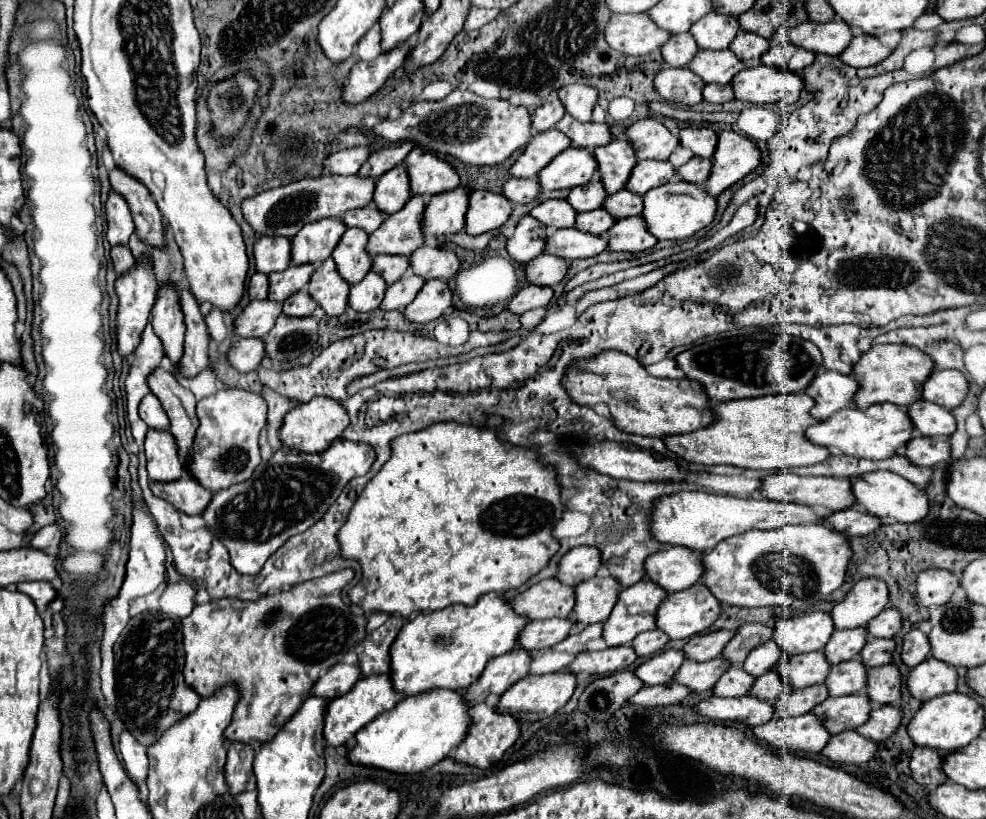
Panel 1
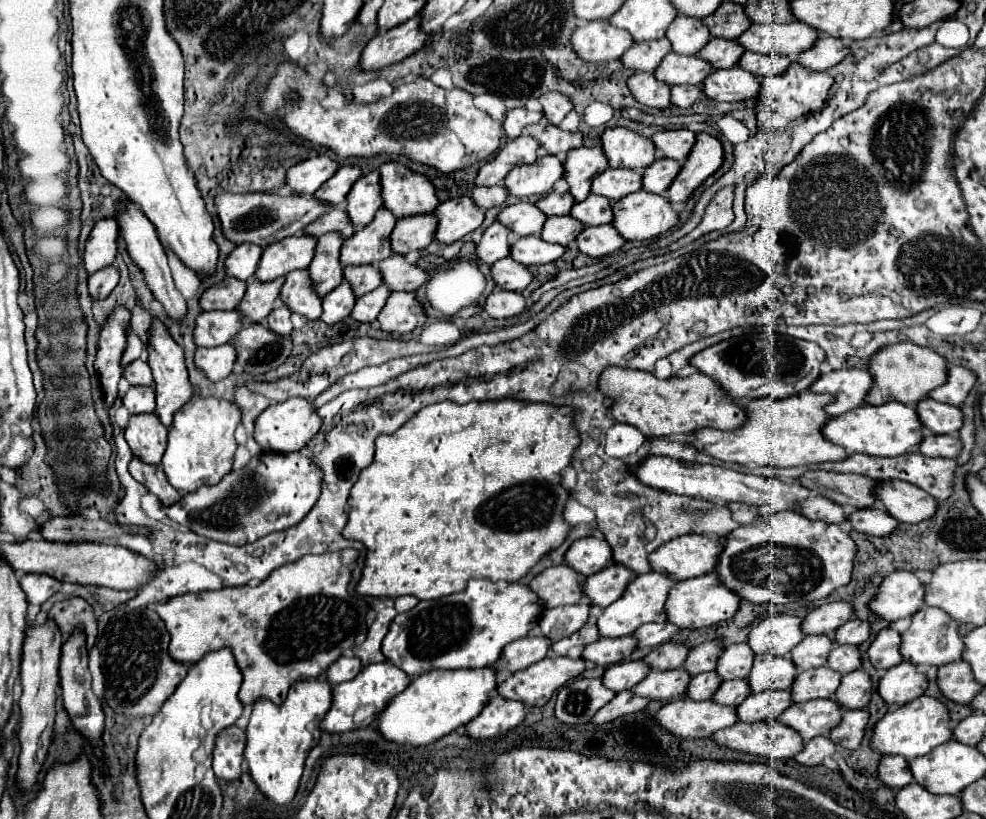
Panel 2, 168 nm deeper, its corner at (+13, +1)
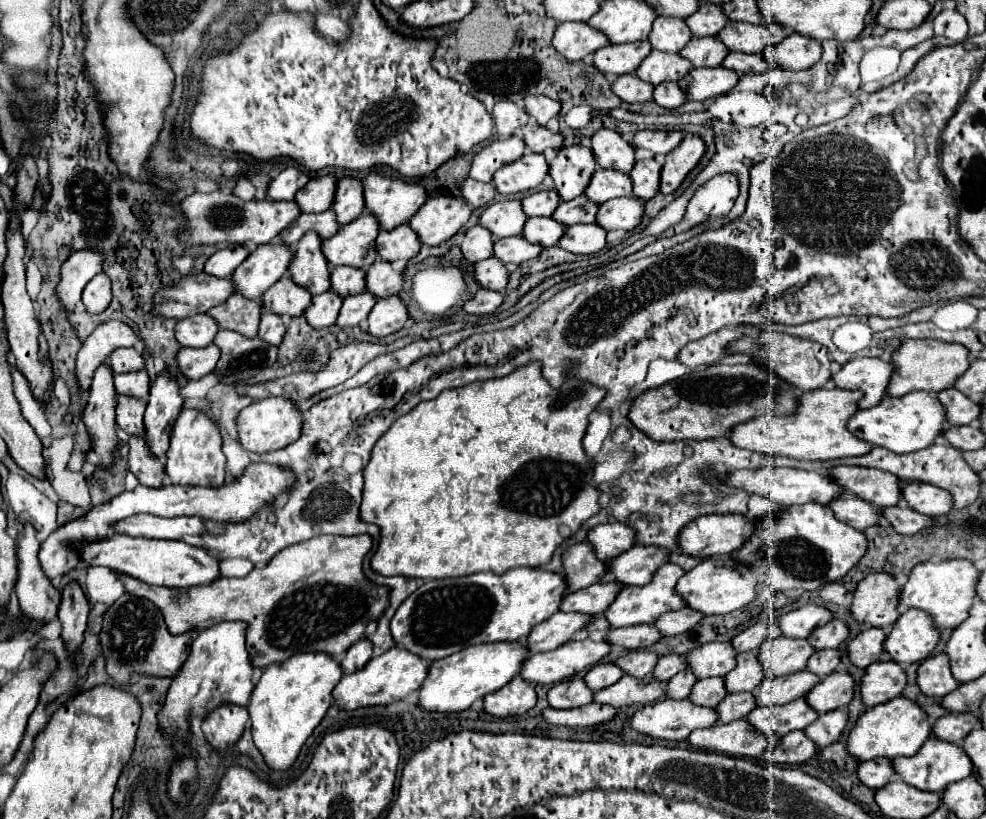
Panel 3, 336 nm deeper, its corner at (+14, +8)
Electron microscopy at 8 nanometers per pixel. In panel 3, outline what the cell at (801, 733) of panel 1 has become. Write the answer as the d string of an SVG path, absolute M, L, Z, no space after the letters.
M745 718L729 724L715 724L707 730L697 730L689 736L689 742L703 750L747 758L761 758L761 754L769 750L769 738L763 732L753 730Z

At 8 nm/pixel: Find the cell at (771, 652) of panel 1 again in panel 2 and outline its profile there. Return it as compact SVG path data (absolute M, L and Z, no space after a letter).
M746 643L730 645L730 647L724 647L724 651L720 653L718 663L716 663L716 673L724 681L746 679L750 673L752 661L754 661L754 653L750 651Z

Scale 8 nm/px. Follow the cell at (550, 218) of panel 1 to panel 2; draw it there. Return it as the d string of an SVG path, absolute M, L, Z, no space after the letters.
M516 203L504 207L498 213L496 221L510 227L510 231L516 233L518 237L526 237L526 235L538 235L542 231L546 215L542 215L542 211L536 209L532 203Z

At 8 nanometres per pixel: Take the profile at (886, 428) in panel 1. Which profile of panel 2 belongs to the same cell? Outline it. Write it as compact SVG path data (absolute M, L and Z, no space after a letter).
M888 401L884 405L862 405L854 411L848 411L840 417L832 417L824 425L824 437L836 445L842 445L846 453L864 453L876 457L898 457L914 451L922 439L924 425L918 419L918 413L912 405L904 405L898 401Z

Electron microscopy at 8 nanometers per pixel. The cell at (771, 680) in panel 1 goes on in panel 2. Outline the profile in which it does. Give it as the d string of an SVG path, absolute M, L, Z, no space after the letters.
M746 679L722 681L722 685L720 685L720 687L718 687L718 691L712 695L712 699L710 699L710 701L718 703L718 705L736 707L736 705L740 705L748 695L750 695L750 689L748 689Z

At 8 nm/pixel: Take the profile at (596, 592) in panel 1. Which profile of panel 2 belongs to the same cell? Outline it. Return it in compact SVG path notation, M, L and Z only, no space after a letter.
M612 563L584 579L584 595L590 597L592 605L608 607L622 597L622 591L626 591L634 577L634 571L626 571L626 567L618 567L618 563Z

